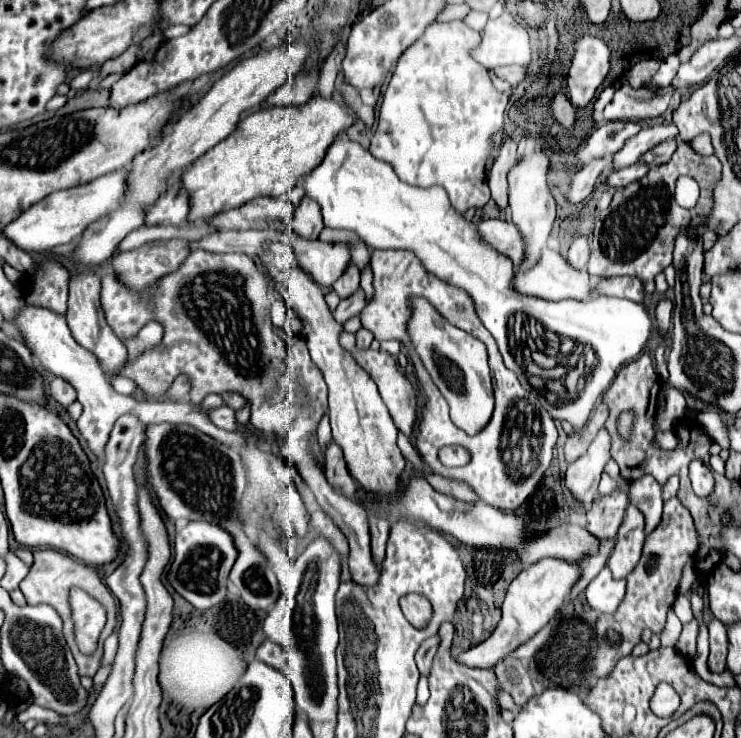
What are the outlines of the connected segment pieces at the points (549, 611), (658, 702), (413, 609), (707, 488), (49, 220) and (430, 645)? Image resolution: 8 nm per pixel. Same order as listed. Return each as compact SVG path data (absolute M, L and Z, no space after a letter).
M545 558L539 560L537 564L521 570L521 574L511 582L507 590L507 598L503 602L503 616L497 624L497 628L491 632L487 640L481 644L461 652L457 656L459 664L465 664L469 668L483 668L483 670L493 670L501 660L511 656L521 644L525 644L529 638L533 638L561 608L563 600L571 592L573 584L579 580L581 566L569 564L565 560L555 560L555 558Z
M660 683L651 698L651 710L661 718L671 718L679 708L681 698L677 692L666 683Z
M409 594L409 598L405 598L403 602L407 602L407 600L409 600L409 606L407 604L403 606L403 612L405 612L407 620L413 626L425 626L429 622L429 618L431 618L429 616L431 614L429 602L423 596L419 596L419 594Z
M693 460L689 465L689 476L691 476L691 484L693 484L693 492L697 496L711 496L713 488L715 488L715 478L711 474L711 470L700 462Z
M129 170L105 174L89 184L57 190L43 198L41 202L33 204L27 212L23 212L17 220L13 220L9 226L3 228L3 236L7 236L15 246L19 246L25 252L45 252L55 246L73 242L93 220L101 220L109 216L109 212L117 210L117 204L121 204L121 196L125 196L125 180L129 176Z
M433 635L429 639L423 641L423 644L417 648L415 652L415 662L417 662L417 668L419 668L419 674L421 674L421 680L425 682L427 674L429 674L429 668L431 668L431 660L437 652L439 646L439 636Z

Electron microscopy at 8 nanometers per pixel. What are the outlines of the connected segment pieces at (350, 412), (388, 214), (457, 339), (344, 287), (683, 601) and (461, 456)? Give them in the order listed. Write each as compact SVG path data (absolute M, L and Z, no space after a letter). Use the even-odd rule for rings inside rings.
M267 244L261 262L275 278L275 288L285 298L289 316L297 316L303 322L301 334L307 340L313 362L323 372L323 378L329 386L329 418L333 428L333 442L343 450L351 476L365 492L373 496L397 496L397 492L401 492L401 474L405 468L405 458L397 446L399 430L393 424L371 376L359 368L349 352L339 346L337 336L343 326L333 320L333 314L325 304L323 290L299 268L293 250L287 244Z
M339 136L327 150L323 162L309 176L305 176L305 192L321 204L325 226L353 230L373 250L409 250L421 260L427 272L435 274L443 282L449 282L449 286L465 290L475 304L479 320L495 338L505 366L518 373L522 385L528 380L509 348L511 316L527 314L559 336L593 344L599 364L584 386L591 388L591 394L579 394L569 408L555 408L540 397L547 412L555 420L569 422L573 430L581 430L587 424L593 406L615 380L621 366L637 360L637 356L641 356L651 342L651 334L655 332L653 316L639 302L599 296L589 302L571 300L571 304L565 304L549 302L537 296L521 296L513 288L513 262L481 240L477 226L449 204L447 192L441 186L417 188L401 182L387 162L373 158L369 150L345 136Z
M409 298L409 302L411 302L411 316L409 316L409 324L407 324L409 340L413 344L413 350L421 358L425 370L431 374L433 382L445 396L449 410L451 410L453 424L457 424L457 428L461 428L469 436L481 432L481 428L485 428L485 424L489 424L489 416L493 416L493 384L491 384L491 372L489 372L489 364L487 364L485 344L481 340L477 340L475 336L467 334L465 330L459 330L457 326L449 324L427 300ZM435 354L451 360L453 364L457 364L461 368L463 378L465 378L461 392L455 392L443 380L443 374L435 360Z
M349 262L349 268L343 272L343 276L333 284L333 290L341 296L341 298L347 298L351 296L355 290L359 288L359 268Z
M677 596L675 604L673 604L673 610L675 610L677 618L681 620L681 624L689 624L693 620L693 612L691 612L687 596Z
M449 446L441 450L441 460L447 466L465 466L469 462L469 452L461 446Z

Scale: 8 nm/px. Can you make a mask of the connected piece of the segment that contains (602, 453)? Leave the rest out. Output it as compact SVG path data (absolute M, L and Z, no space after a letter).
M601 428L593 444L589 446L587 454L569 464L565 474L565 486L583 506L593 502L603 468L609 460L611 460L611 434L607 432L607 428Z

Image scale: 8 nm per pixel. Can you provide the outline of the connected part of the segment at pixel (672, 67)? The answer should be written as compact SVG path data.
M669 54L663 62L661 68L657 70L657 74L651 78L651 84L659 84L659 86L669 86L671 80L675 78L677 70L679 70L679 56L677 54Z

